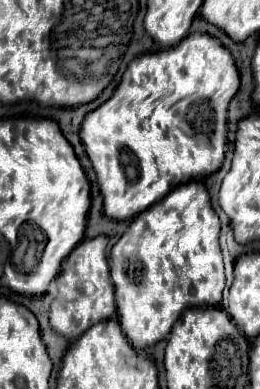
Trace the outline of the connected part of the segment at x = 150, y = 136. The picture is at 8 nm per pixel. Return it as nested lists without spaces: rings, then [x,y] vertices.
[[[189,34],[177,46],[135,58],[113,96],[89,112],[81,126],[81,140],[97,176],[103,212],[113,220],[131,220],[161,200],[175,186],[201,180],[221,168],[227,140],[227,106],[239,88],[235,60],[221,42],[209,34]]]

